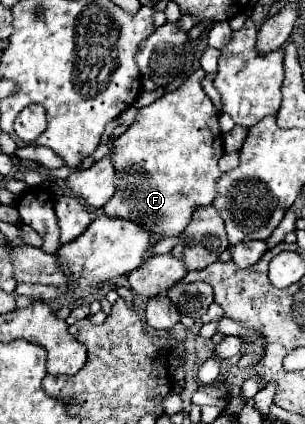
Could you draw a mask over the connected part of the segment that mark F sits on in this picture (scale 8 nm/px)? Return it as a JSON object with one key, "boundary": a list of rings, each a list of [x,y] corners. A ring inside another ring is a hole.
{"boundary":[[[199,69],[181,87],[167,91],[155,103],[139,109],[135,123],[115,139],[111,161],[113,167],[117,169],[117,179],[115,179],[117,191],[103,207],[105,215],[137,221],[139,225],[145,225],[145,229],[149,229],[153,237],[159,239],[159,237],[179,235],[191,221],[191,215],[197,207],[211,205],[217,193],[215,183],[221,177],[217,161],[224,150],[219,131],[219,111],[213,107],[211,99],[202,89],[203,77],[205,71]]]}

